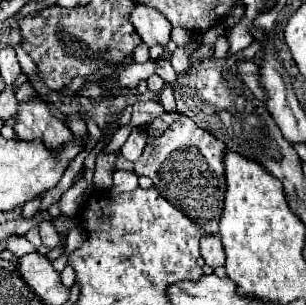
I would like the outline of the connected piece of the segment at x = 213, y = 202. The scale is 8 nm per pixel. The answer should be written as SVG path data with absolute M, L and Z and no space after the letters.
M164 113L144 129L148 141L142 157L134 163L136 175L150 177L158 193L188 219L198 223L206 235L218 235L226 195L226 145L180 113Z

